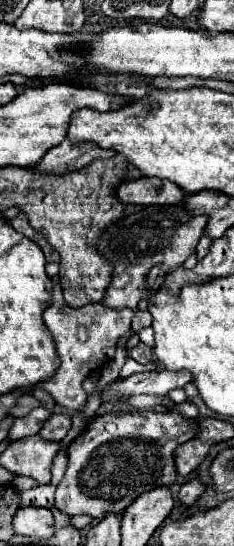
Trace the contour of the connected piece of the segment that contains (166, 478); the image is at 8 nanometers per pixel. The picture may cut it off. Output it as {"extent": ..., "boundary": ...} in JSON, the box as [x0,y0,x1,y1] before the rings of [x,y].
{"extent":[56,412,196,518],"boundary":[[[128,412],[128,414],[100,414],[94,416],[84,432],[68,446],[68,470],[56,488],[56,508],[68,516],[92,516],[102,518],[104,512],[122,512],[134,498],[156,486],[168,486],[176,478],[172,452],[178,444],[190,440],[196,434],[194,420],[176,412]]]}

